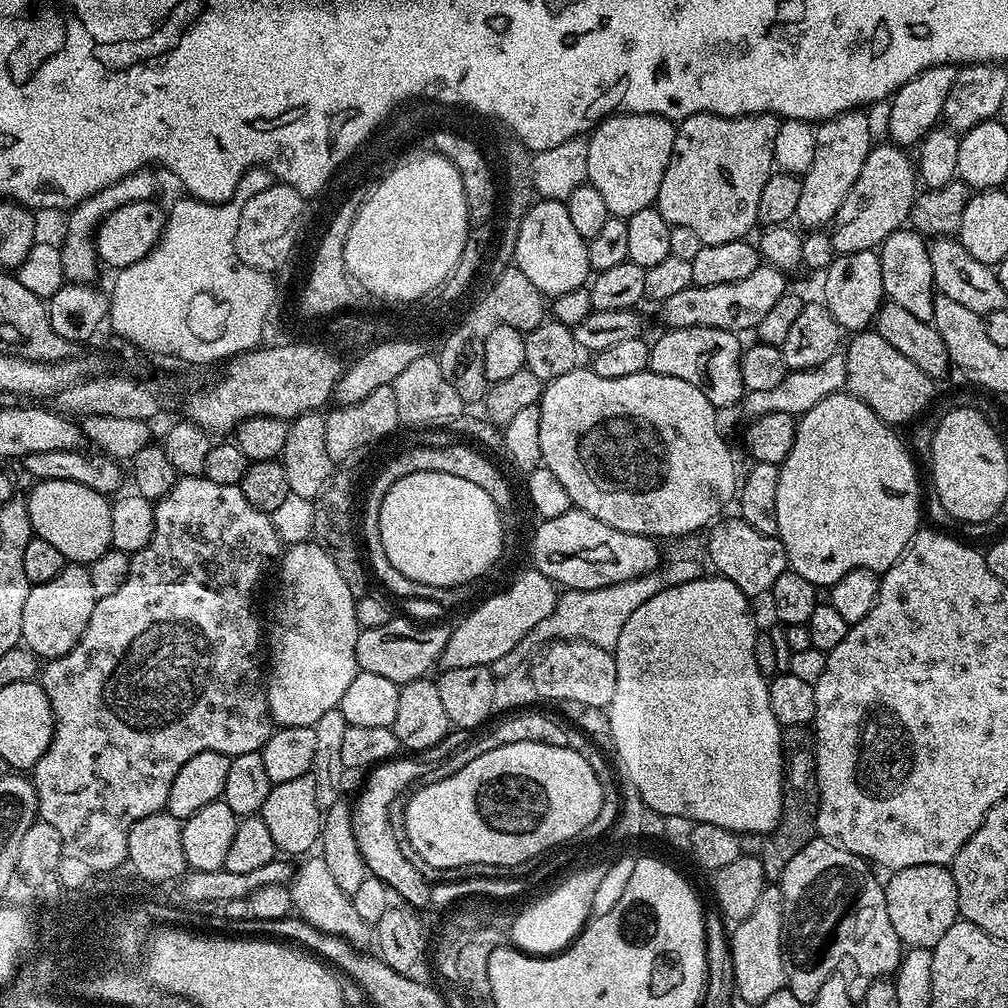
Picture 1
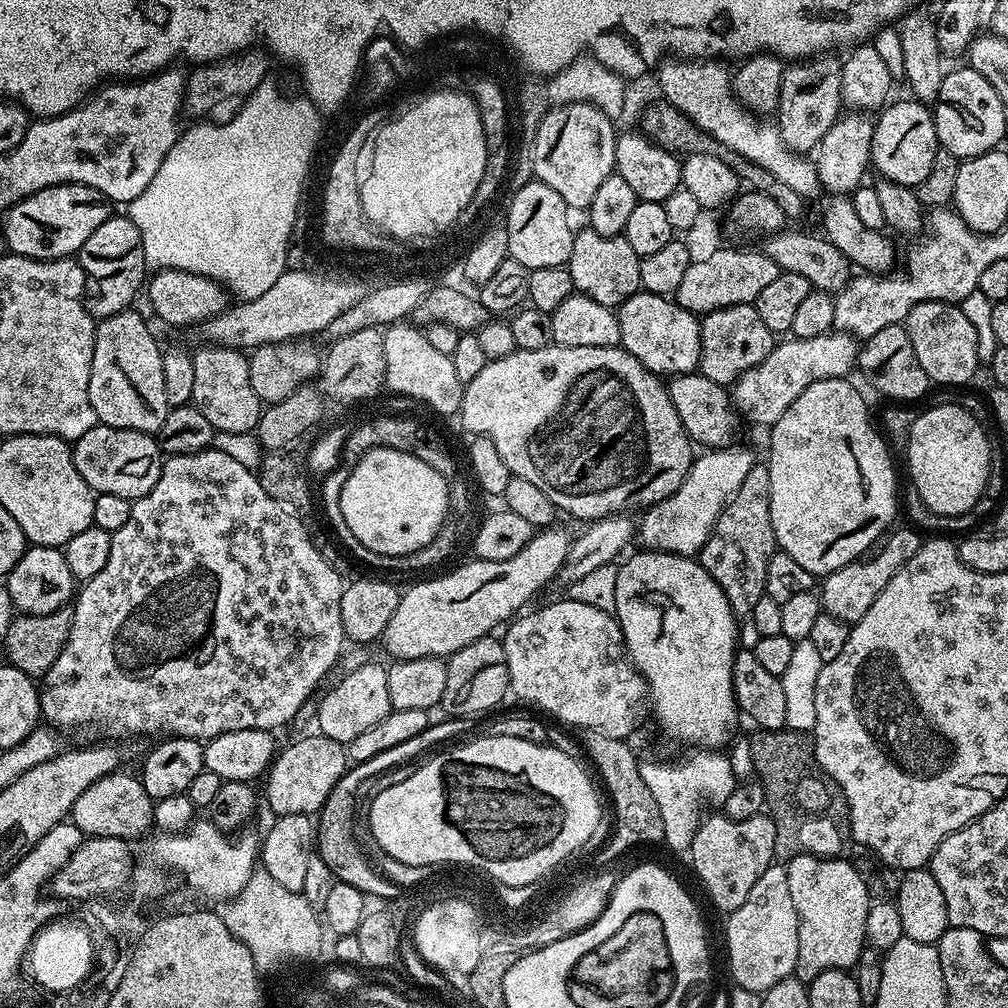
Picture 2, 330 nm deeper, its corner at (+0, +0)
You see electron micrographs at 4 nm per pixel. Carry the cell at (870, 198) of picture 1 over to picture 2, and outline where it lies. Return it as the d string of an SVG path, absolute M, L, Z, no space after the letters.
M915 98L907 99L900 100L897 104L889 103L875 117L870 164L873 169L880 171L879 175L885 180L915 186L922 182L922 178L926 178L930 165L934 162L934 154L941 147L933 109Z

